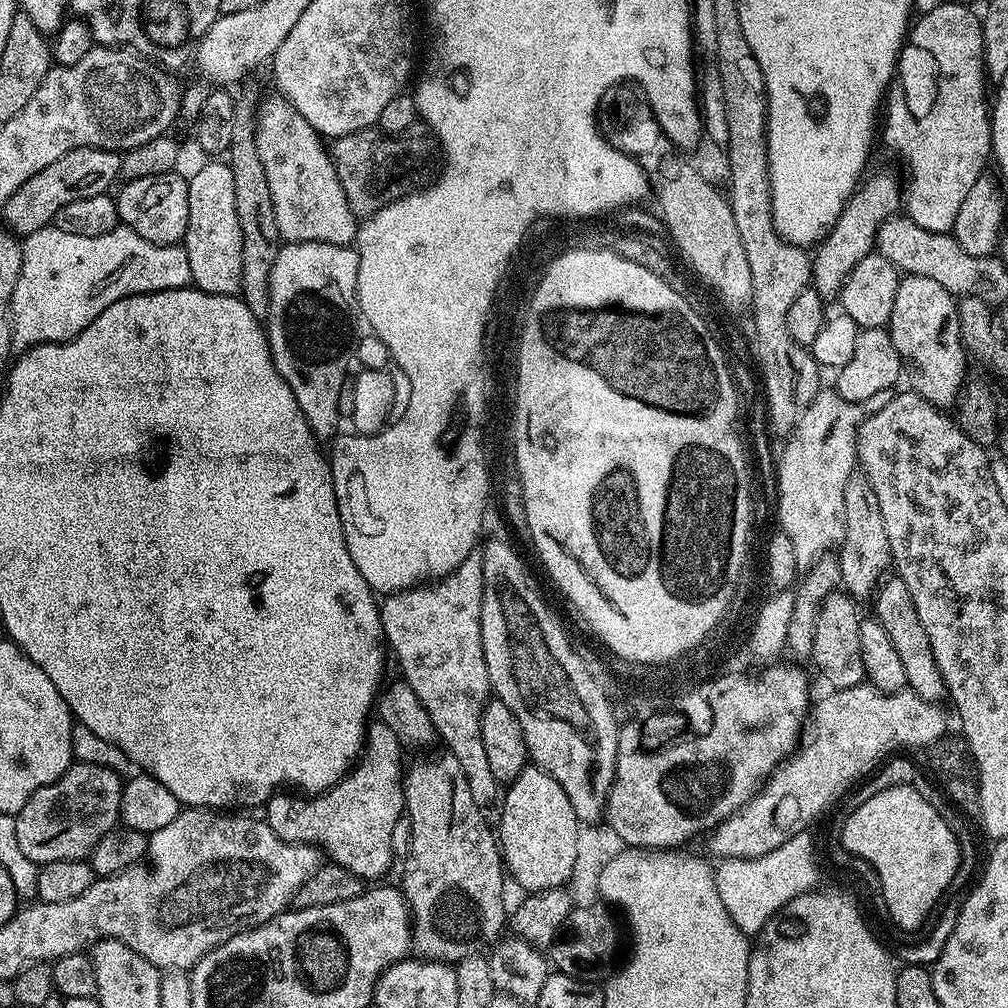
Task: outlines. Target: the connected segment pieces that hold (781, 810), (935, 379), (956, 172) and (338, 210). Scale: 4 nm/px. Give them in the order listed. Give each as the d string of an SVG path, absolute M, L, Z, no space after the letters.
M870 683L855 684L852 688L838 688L829 691L829 696L824 696L820 701L815 701L814 707L810 712L810 719L807 721L806 727L802 733L802 739L795 752L788 757L784 763L776 767L772 775L768 777L763 788L750 798L750 802L746 802L746 806L742 806L734 814L730 814L730 818L726 818L713 828L711 832L707 833L706 841L708 840L708 848L720 860L749 860L750 858L758 858L762 854L770 854L770 850L774 850L778 846L782 846L782 842L786 842L790 838L794 838L799 832L805 831L809 826L811 820L816 820L836 799L843 797L857 782L863 781L883 761L885 758L891 757L893 754L899 753L901 750L908 750L904 748L920 748L920 750L927 749L929 744L935 740L941 740L946 735L946 728L944 728L944 712L940 709L939 703L931 700L923 700L918 698L918 694L914 694L911 690L902 692L883 692L874 687Z
M905 275L894 298L894 310L886 325L898 350L901 361L906 365L906 376L912 379L911 387L926 402L935 408L948 410L957 403L965 387L964 371L968 368L969 353L960 333L957 297L938 286L934 278Z
M948 2L940 3L919 19L911 25L900 57L896 59L894 87L882 112L882 140L884 136L885 146L897 152L908 167L908 184L906 180L902 188L906 215L922 226L922 230L951 233L955 214L961 209L970 186L974 186L987 169L984 167L990 164L992 155L990 84L984 74L982 20L970 9Z
M279 94L259 101L254 131L281 237L294 244L326 242L351 245L356 239L358 217L346 202L346 190L342 190L342 182L338 182L331 151L320 133Z

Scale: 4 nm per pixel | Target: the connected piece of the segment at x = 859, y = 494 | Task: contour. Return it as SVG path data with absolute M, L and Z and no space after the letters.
M857 470L850 474L850 478L846 478L842 506L846 526L844 527L844 543L838 552L840 582L843 591L857 601L863 602L875 593L892 564L890 542L886 538L886 522L882 518L881 508L878 507L878 497L874 495L874 486L870 486L870 478L866 478L864 472Z

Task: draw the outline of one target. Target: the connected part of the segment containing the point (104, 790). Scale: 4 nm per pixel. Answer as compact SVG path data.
M73 762L62 778L30 794L26 806L16 813L16 837L22 854L38 866L91 857L93 846L117 827L124 785L121 773L106 766Z

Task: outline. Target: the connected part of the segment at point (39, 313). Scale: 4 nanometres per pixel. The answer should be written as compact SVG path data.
M49 226L42 230L34 230L34 234L23 237L22 243L22 274L18 274L18 286L14 286L14 294L12 295L12 347L16 350L32 348L36 344L62 344L65 340L73 340L82 330L86 330L86 326L90 326L90 322L94 322L94 318L98 318L98 314L102 314L102 310L106 310L106 306L114 306L114 302L118 302L127 296L137 296L143 292L161 292L167 288L186 288L192 284L192 275L190 274L190 261L186 259L186 250L180 244L155 244L154 242L146 242L146 238L142 238L134 229L127 226L117 226L110 229L106 234L98 234L97 236L83 236L82 234L70 234L66 230Z

